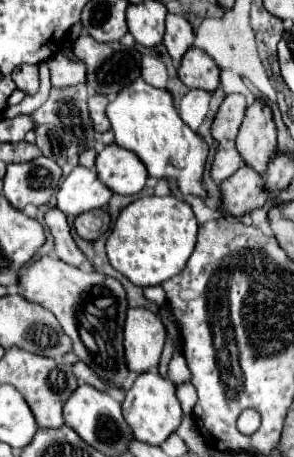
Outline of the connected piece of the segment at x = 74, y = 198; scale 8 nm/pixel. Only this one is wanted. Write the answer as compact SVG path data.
M75 166L57 192L57 206L65 214L79 216L87 210L105 208L113 192L97 178L95 168Z

